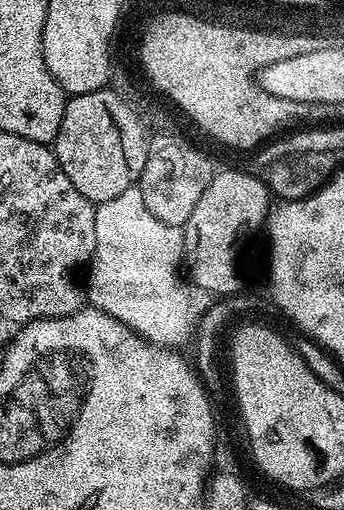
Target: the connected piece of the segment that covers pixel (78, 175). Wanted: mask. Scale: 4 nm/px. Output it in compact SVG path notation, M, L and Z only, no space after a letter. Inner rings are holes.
M103 88L87 94L75 94L67 101L64 120L60 120L60 128L54 137L52 149L60 168L64 168L64 176L68 176L72 184L76 184L80 196L97 204L104 200L113 200L120 196L120 192L128 192L128 188L137 186L144 172L144 160L148 156L148 140L131 117L130 110L115 96L114 90Z

